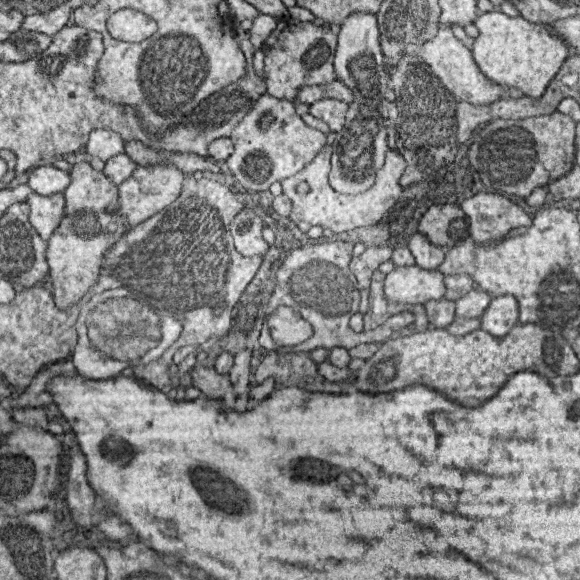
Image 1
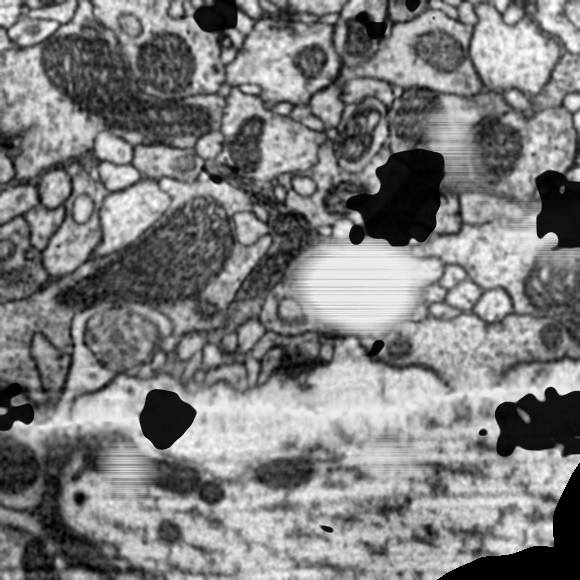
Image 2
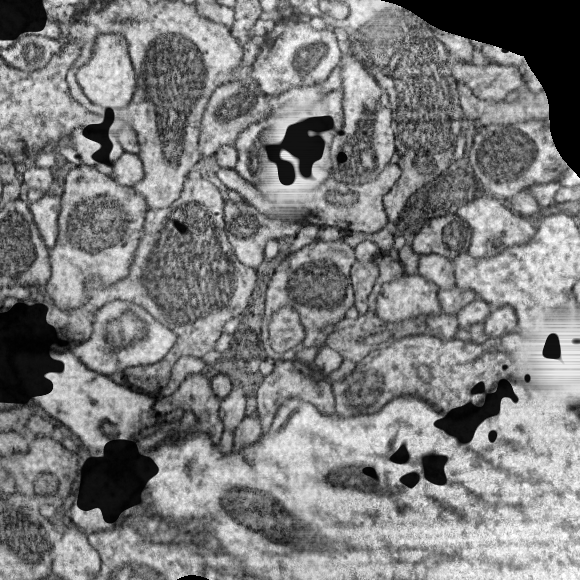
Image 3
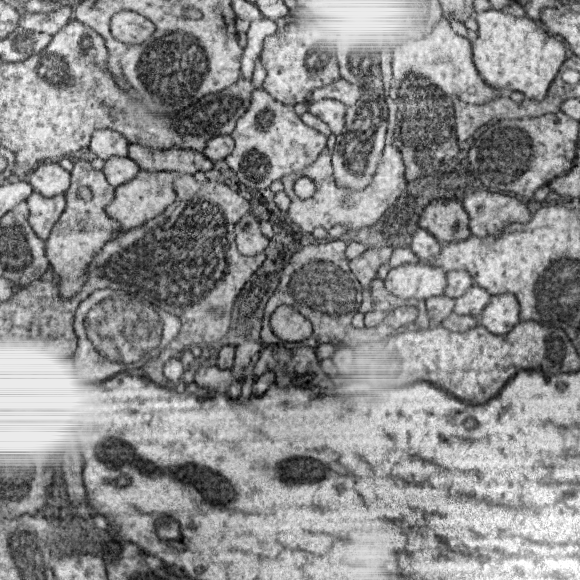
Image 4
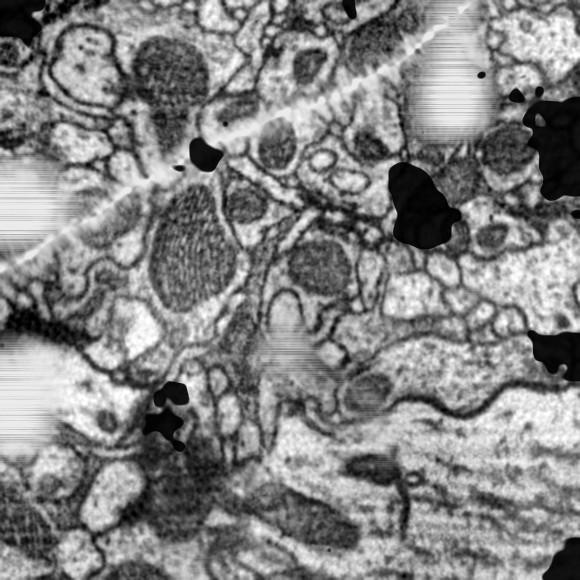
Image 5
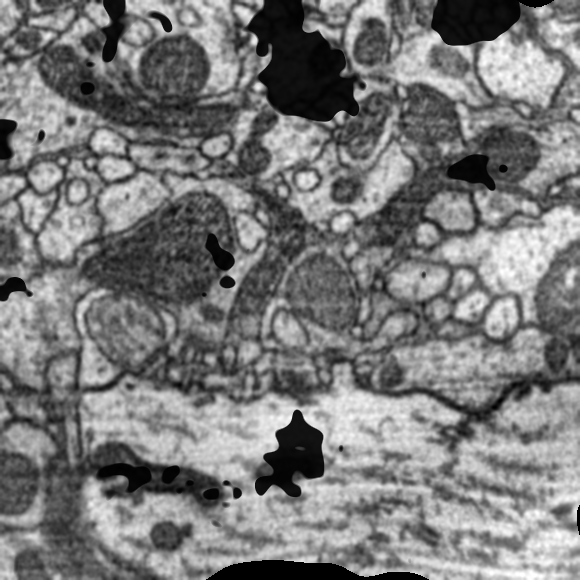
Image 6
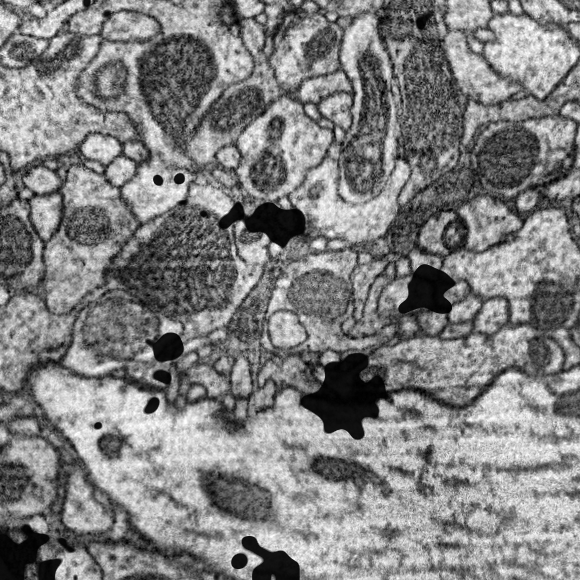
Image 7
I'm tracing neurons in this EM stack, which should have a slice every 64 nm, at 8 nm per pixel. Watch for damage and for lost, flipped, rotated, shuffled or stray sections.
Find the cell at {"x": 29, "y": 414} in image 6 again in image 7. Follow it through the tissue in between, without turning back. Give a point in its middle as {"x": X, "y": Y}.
{"x": 25, "y": 426}

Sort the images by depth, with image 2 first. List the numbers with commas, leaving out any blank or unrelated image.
2, 6, 4, 1, 7, 3, 5

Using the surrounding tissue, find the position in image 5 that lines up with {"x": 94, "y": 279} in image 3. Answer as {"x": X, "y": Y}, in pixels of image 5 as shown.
{"x": 102, "y": 270}

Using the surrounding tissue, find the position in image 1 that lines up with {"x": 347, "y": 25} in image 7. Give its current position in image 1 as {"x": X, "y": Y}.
{"x": 341, "y": 36}

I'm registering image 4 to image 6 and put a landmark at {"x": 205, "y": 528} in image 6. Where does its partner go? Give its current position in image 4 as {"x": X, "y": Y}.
{"x": 209, "y": 523}

